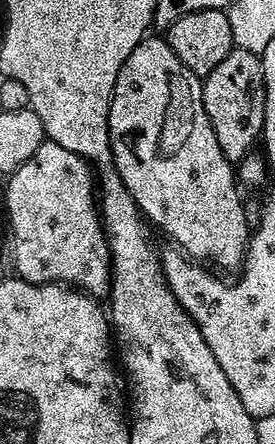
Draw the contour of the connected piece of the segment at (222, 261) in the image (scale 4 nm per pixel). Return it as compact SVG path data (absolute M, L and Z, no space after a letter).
M147 36L142 39L140 44L136 44L136 48L132 48L132 56L128 56L128 60L124 60L124 64L116 76L116 84L108 108L108 128L110 129L110 147L114 157L114 167L116 172L120 172L120 180L124 180L124 188L128 188L128 192L132 192L132 200L136 200L136 204L148 219L149 225L154 228L159 226L174 241L171 243L177 249L203 264L209 264L211 267L217 268L219 271L237 271L242 265L242 259L246 257L246 244L250 240L252 226L251 223L246 223L246 210L242 207L241 196L238 195L240 183L236 177L235 167L226 159L224 152L220 152L216 132L212 132L208 112L204 112L202 82L191 70L184 68L184 64L180 64L180 56L176 52L172 52L172 48L166 43L165 37L154 37L158 38Z

